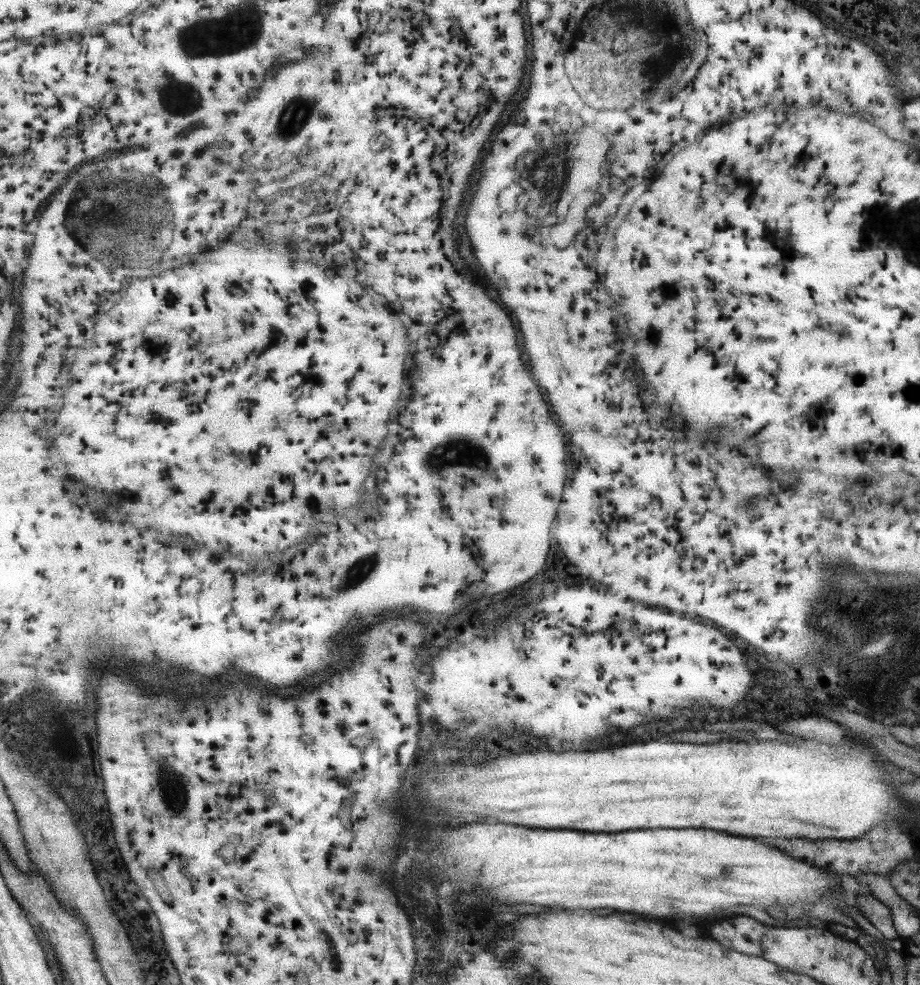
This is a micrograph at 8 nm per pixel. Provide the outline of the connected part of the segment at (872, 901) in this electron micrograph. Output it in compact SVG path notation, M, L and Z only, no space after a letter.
M860 891L858 892L858 901L860 901L861 912L881 932L886 941L902 939L894 927L893 916L888 906L871 895L864 896Z

